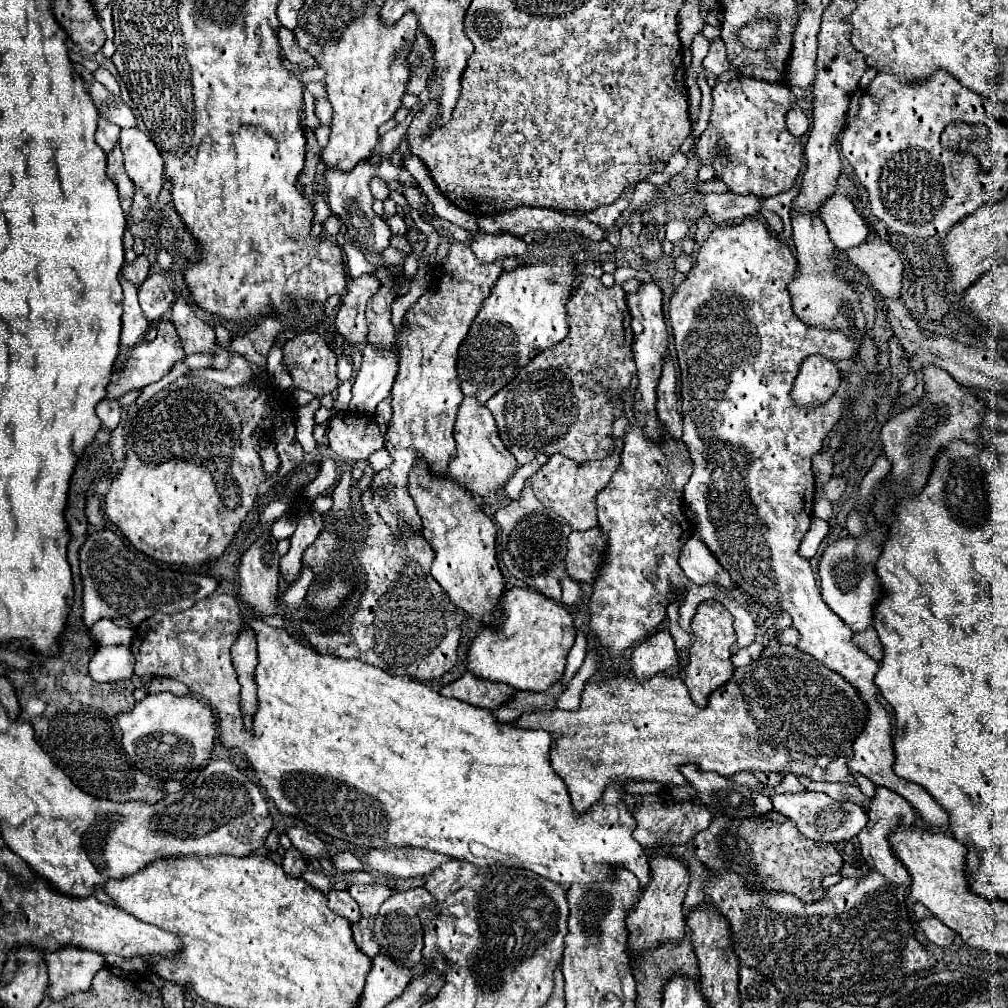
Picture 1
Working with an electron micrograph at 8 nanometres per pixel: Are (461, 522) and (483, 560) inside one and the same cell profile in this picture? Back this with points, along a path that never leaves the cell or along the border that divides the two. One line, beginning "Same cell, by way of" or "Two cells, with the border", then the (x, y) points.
Same cell, by way of (473, 537)

